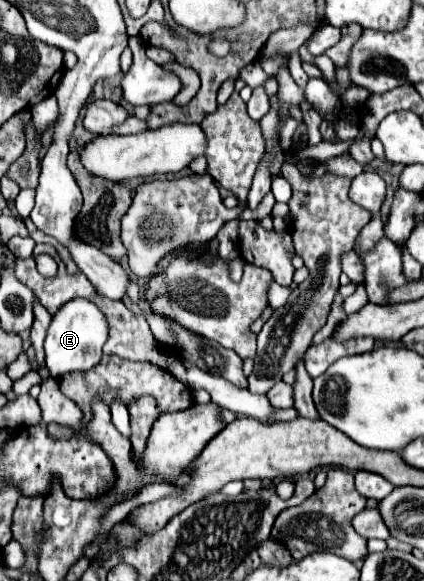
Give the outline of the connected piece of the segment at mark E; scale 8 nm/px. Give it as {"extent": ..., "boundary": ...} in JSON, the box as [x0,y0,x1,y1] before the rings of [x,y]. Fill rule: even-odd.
{"extent":[45,299,107,379],"boundary":[[[87,299],[69,301],[53,315],[47,339],[45,339],[45,361],[51,377],[59,379],[65,373],[89,371],[93,369],[103,355],[103,343],[107,341],[107,321],[103,313],[91,305]]]}

